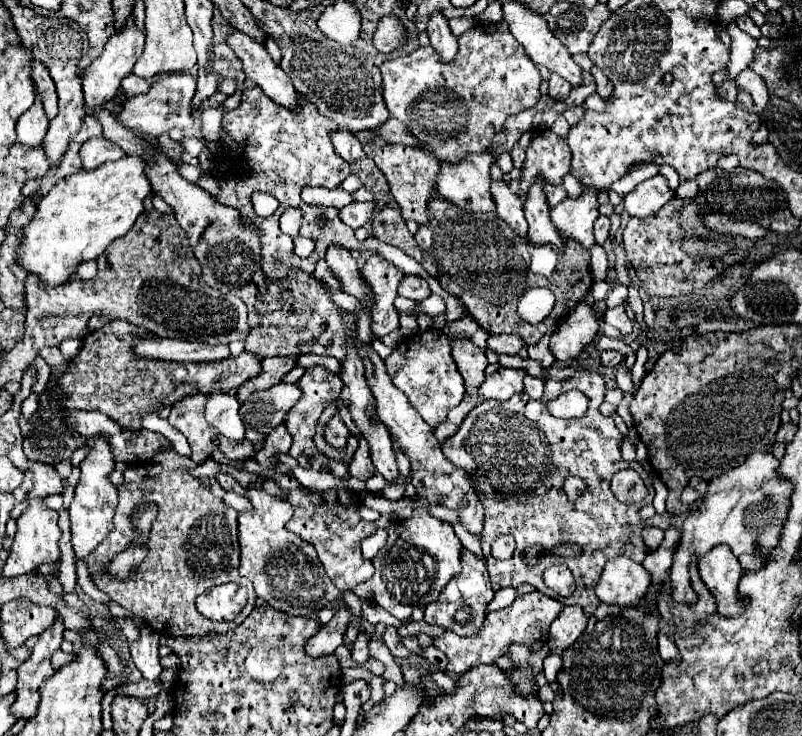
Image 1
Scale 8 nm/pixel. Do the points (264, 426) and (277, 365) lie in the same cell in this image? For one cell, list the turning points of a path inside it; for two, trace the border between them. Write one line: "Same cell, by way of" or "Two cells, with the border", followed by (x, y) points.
Two cells, with the border (240, 403), (245, 402), (255, 391), (267, 390), (268, 388), (271, 388), (272, 386), (275, 386), (276, 384), (279, 384), (282, 381)

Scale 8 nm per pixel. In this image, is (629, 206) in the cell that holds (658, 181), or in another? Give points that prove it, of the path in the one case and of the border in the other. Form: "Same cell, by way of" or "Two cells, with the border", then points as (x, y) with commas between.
Same cell, by way of (647, 187)

